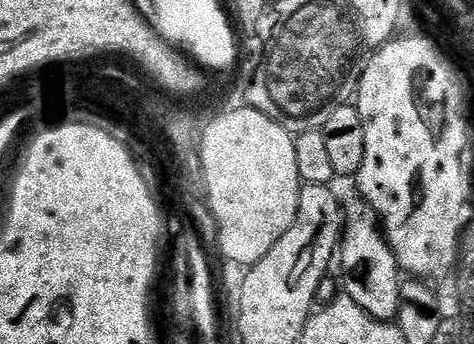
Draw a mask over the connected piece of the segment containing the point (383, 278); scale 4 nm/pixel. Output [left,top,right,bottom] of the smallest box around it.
[340,200,401,322]

